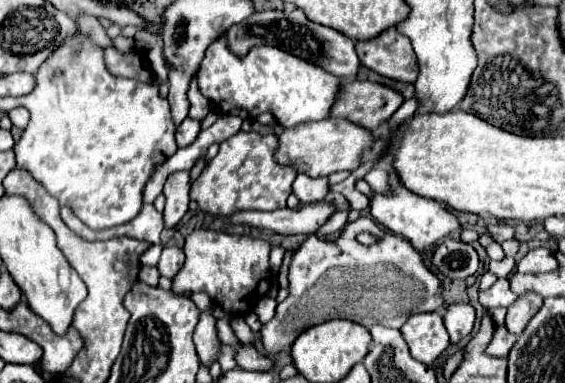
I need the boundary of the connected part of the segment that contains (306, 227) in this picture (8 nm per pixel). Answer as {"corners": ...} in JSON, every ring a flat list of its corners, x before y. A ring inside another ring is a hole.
{"corners":[[313,203,299,209,285,207,277,211,239,211,231,215,231,223,265,227,281,235,313,235,335,211,335,203]]}

